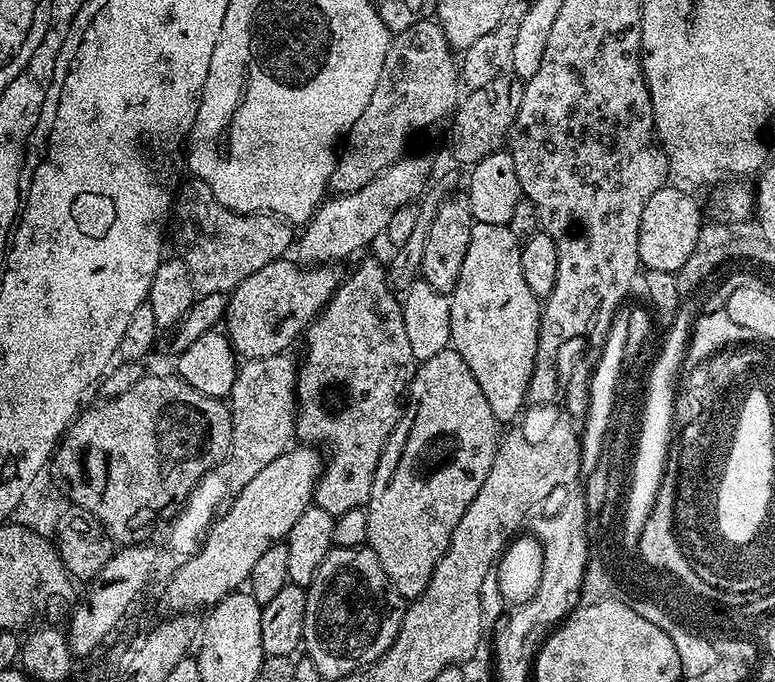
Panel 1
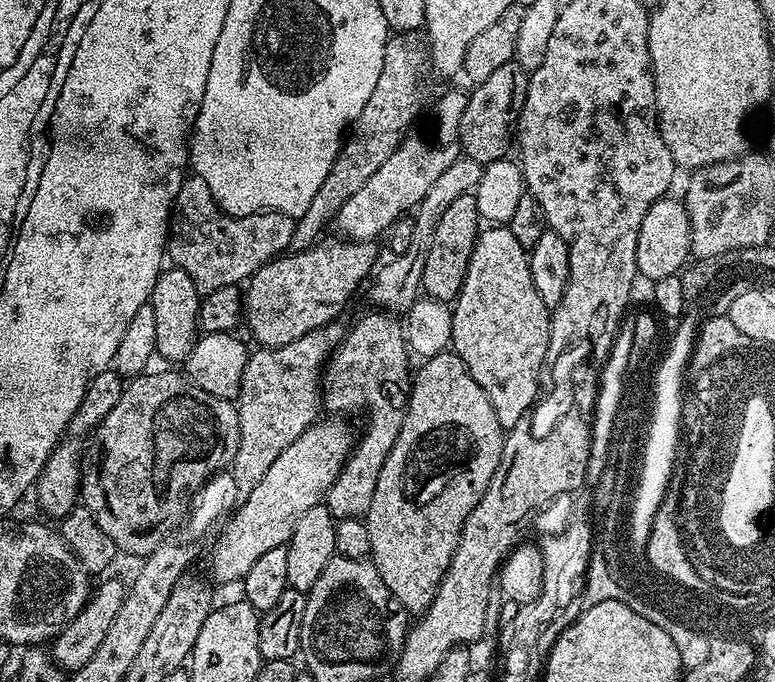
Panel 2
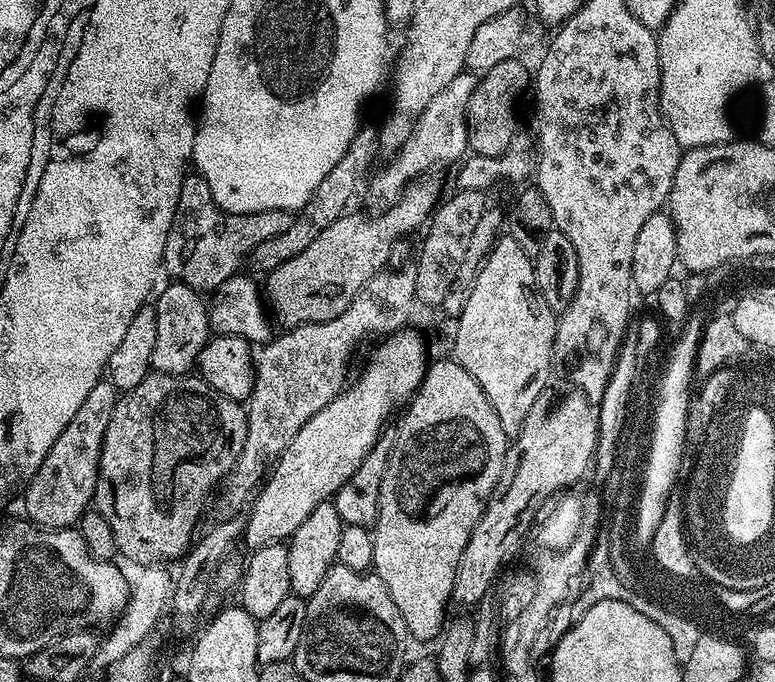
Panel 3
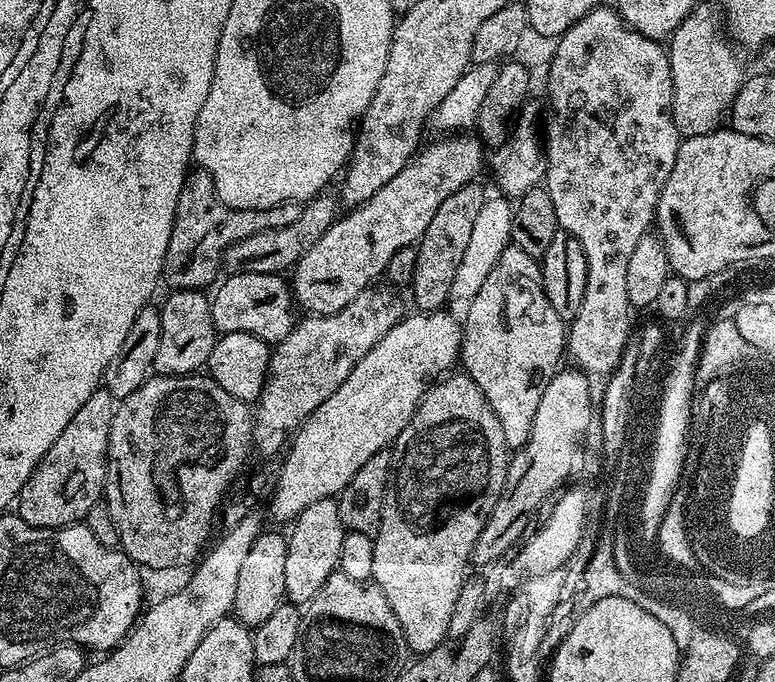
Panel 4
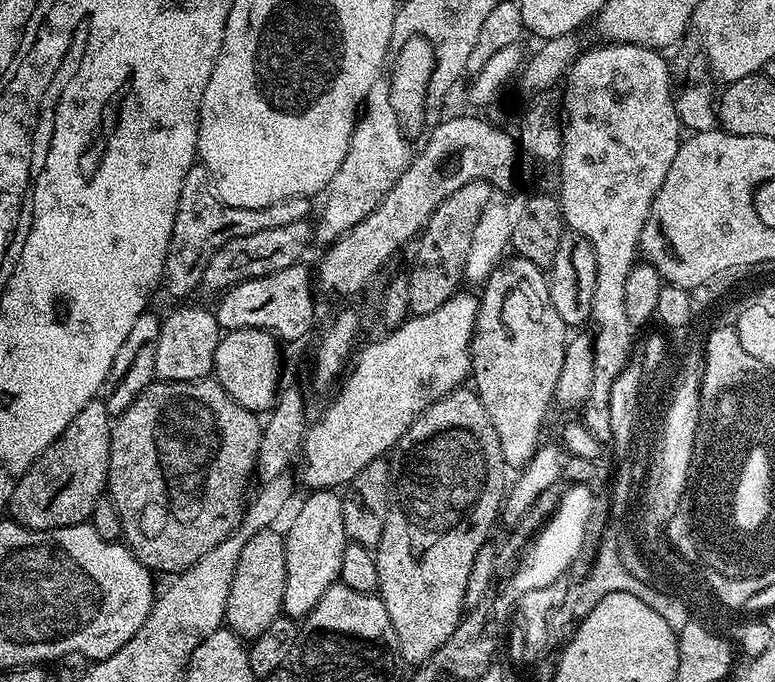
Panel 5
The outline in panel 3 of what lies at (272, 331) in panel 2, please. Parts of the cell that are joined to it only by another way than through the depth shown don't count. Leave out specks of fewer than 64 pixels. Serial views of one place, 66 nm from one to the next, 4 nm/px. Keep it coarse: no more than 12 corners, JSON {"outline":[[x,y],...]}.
{"outline":[[413,180],[377,216],[340,216],[267,273],[287,330],[329,322],[429,223],[440,184]]}

